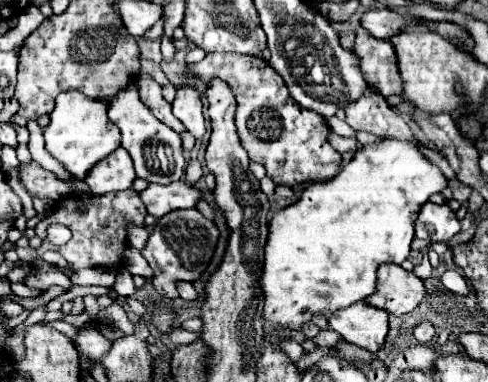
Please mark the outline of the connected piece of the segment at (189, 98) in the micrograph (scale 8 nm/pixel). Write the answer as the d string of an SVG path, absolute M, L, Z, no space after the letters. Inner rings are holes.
M178 87L176 99L172 101L172 111L196 139L200 139L204 135L206 127L204 127L202 101L200 101L200 93L196 89Z

